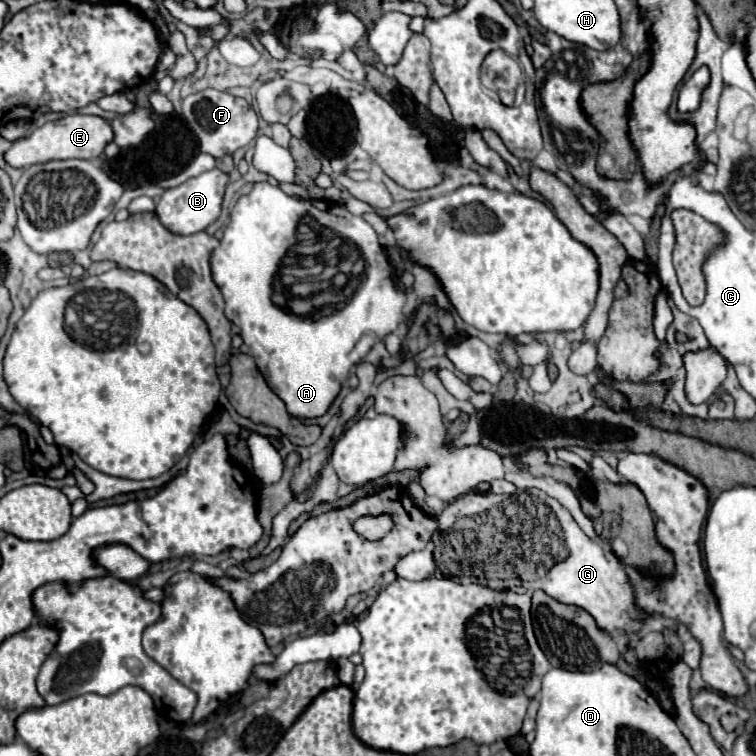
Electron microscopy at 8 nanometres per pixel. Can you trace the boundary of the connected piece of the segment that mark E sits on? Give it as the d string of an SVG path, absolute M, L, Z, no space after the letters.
M75 113L55 121L47 121L43 127L37 127L31 135L13 141L11 147L3 153L3 159L7 165L15 169L23 169L35 163L47 163L53 159L95 159L103 153L109 141L113 141L113 131L109 131L109 123L105 123L105 119Z

